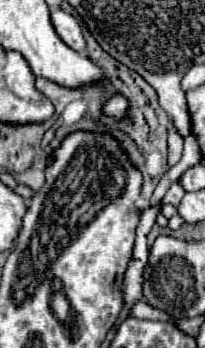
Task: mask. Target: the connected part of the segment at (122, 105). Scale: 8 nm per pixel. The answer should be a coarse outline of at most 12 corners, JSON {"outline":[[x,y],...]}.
{"outline":[[115,95],[105,105],[107,115],[125,117],[127,101]]}

